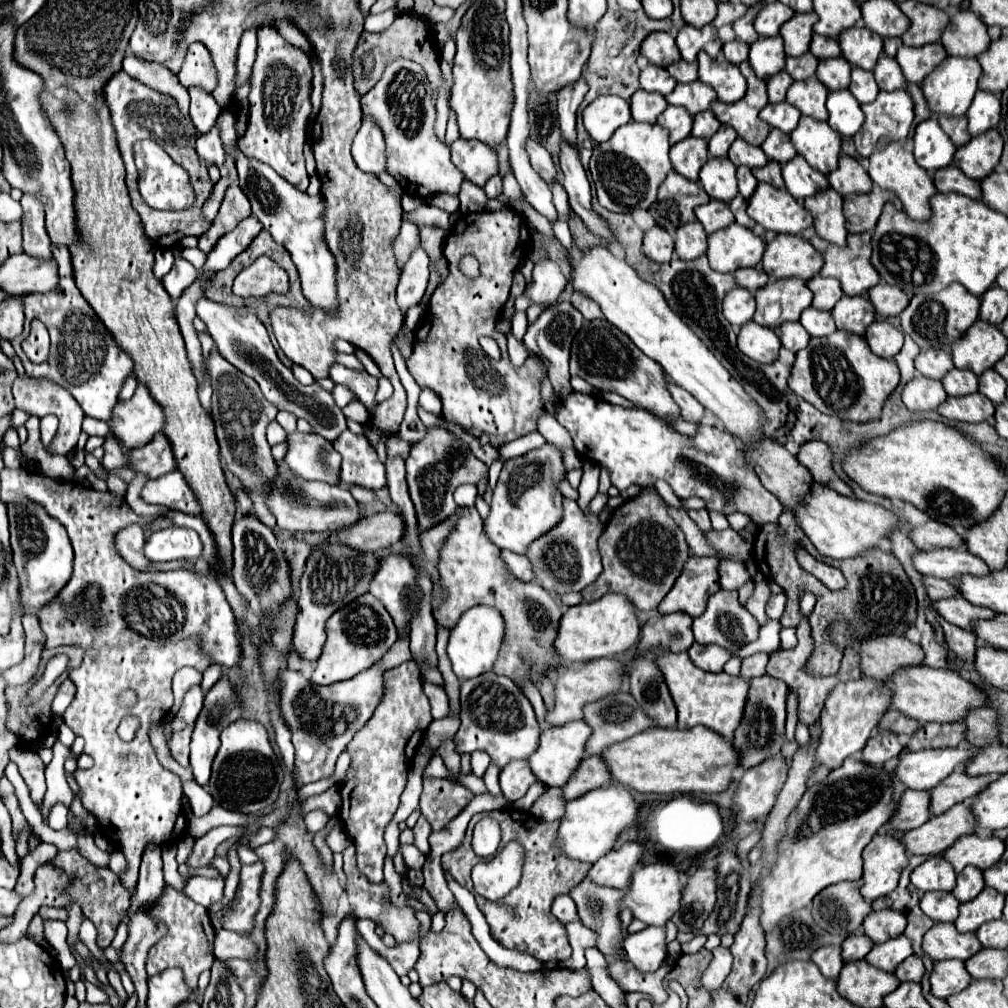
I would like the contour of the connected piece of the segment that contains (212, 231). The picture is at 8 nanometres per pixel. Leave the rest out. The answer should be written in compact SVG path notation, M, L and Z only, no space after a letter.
M230 185L226 189L218 217L212 221L210 229L198 239L198 249L208 253L216 245L216 241L222 237L222 233L232 231L248 215L250 215L248 197L242 193L242 189L238 185Z

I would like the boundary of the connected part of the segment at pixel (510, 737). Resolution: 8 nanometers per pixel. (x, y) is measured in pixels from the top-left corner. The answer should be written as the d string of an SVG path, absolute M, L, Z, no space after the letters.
M492 671L468 679L462 683L460 689L460 705L462 705L460 711L462 725L458 729L458 737L454 735L458 753L486 751L492 763L504 769L508 761L528 759L530 753L536 751L540 727L530 701L524 697L520 687L512 679L500 677Z

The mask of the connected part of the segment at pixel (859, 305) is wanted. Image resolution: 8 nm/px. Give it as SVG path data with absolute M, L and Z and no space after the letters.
M844 295L836 307L832 309L832 317L836 321L836 327L848 333L864 335L868 325L874 321L876 311L870 299L858 295L858 297L848 297Z

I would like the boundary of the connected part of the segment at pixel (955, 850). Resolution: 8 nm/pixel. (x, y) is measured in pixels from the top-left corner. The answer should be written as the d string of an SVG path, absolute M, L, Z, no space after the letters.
M962 835L950 849L944 851L944 857L952 863L956 873L960 873L966 865L974 865L978 869L988 869L996 865L1004 853L1004 841L998 837L980 837L980 835Z

